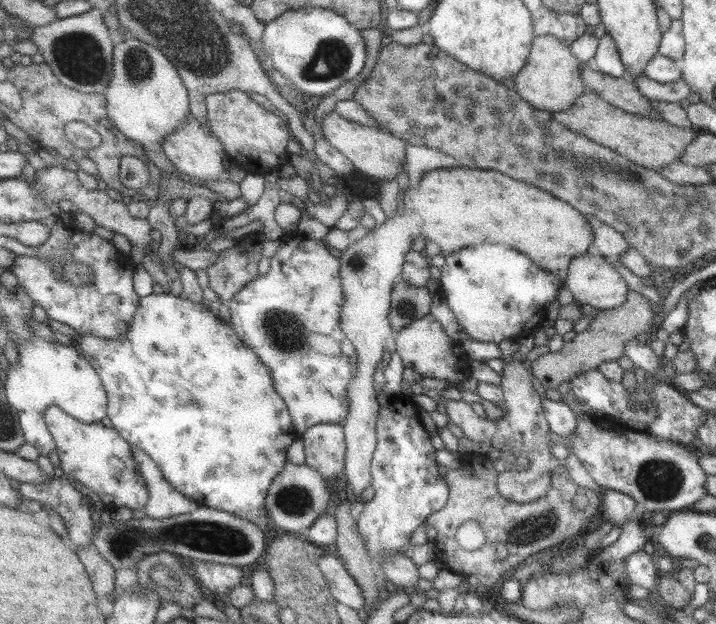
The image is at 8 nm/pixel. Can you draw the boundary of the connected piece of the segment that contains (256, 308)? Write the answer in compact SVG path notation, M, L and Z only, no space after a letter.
M287 234L281 238L279 244L279 251L271 258L270 270L245 286L228 306L231 324L237 334L270 368L276 390L290 408L295 429L301 437L305 431L320 423L344 424L349 413L347 387L357 374L358 354L342 326L345 291L339 253L331 249L325 241L313 240L307 236Z

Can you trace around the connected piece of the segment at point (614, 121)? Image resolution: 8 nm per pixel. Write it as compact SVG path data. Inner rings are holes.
M593 91L581 93L567 110L554 112L551 117L563 127L581 133L593 142L610 148L637 165L654 171L661 166L679 161L684 146L687 146L696 134L696 129L692 126L676 127L659 119L640 117L615 108Z

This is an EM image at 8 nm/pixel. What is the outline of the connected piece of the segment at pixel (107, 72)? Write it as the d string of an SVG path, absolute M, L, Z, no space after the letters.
M97 6L89 12L85 12L85 14L70 19L58 18L55 22L47 24L47 26L34 27L33 37L29 41L37 44L40 53L45 58L45 62L51 65L53 72L65 86L70 86L84 93L106 92L115 72L114 49L116 48L116 40L113 34L109 32L105 22L103 22L102 6Z

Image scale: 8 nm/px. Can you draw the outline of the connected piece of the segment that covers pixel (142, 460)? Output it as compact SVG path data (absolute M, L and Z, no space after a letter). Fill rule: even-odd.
M134 448L134 458L150 488L151 498L144 509L147 517L162 520L190 514L200 508L200 502L179 492L167 479L162 468L141 448Z

